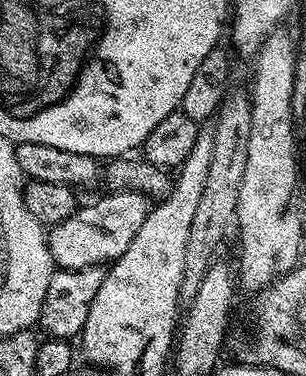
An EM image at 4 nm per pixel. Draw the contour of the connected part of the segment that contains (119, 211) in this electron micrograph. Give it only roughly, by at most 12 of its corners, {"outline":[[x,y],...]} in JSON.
{"outline":[[111,191],[46,232],[56,268],[110,265],[145,225],[148,196]]}

